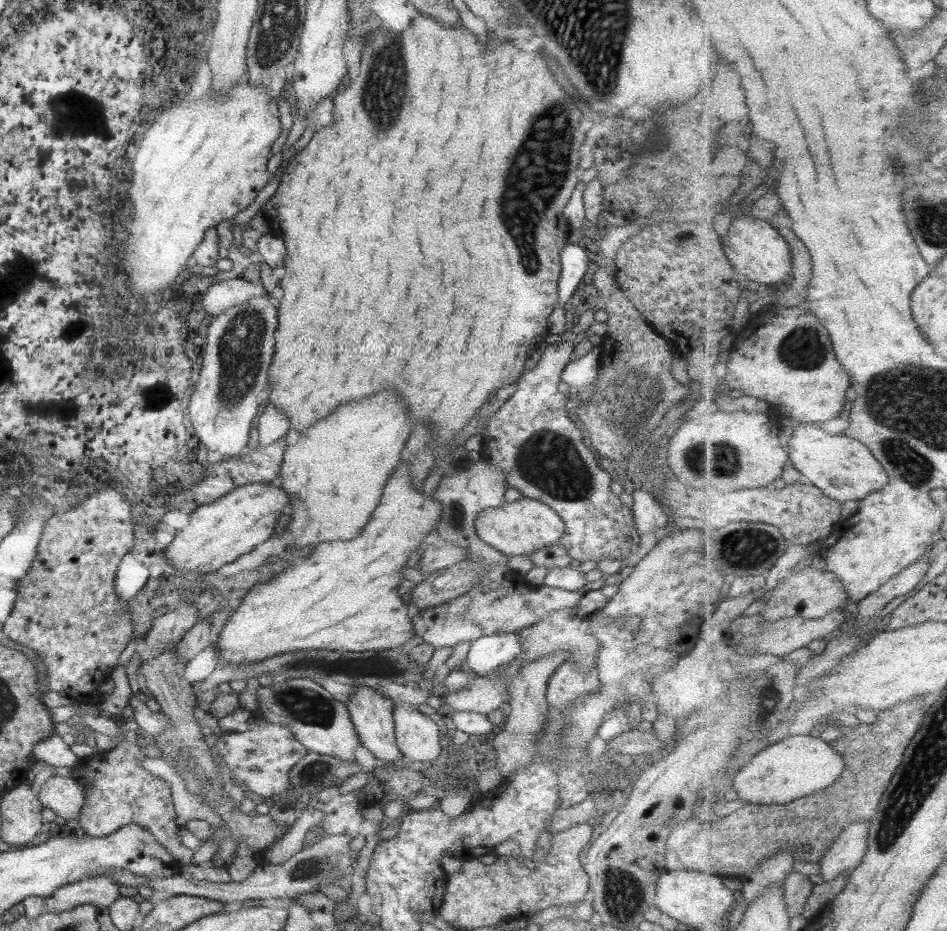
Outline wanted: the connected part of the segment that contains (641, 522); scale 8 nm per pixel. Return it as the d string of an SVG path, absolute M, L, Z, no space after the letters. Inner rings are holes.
M645 489L630 493L632 498L632 519L636 533L647 534L655 528L664 528L670 524L670 517L662 511L659 503Z

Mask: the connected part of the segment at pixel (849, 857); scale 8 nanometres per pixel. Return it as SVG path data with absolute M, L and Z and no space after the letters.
M854 823L836 839L820 864L820 876L831 882L843 872L852 872L863 863L869 850L869 824Z

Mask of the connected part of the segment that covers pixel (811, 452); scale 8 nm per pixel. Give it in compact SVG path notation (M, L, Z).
M796 421L789 423L793 426L793 435L787 444L790 448L788 451L790 461L802 473L804 480L817 486L822 493L844 503L845 501L864 500L873 492L883 489L889 484L889 476L884 465L877 460L872 449L864 442L857 440L856 437L849 437L847 433L827 434L817 424L801 424Z

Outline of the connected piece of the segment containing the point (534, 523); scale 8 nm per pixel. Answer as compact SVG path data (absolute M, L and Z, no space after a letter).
M522 497L510 503L503 502L497 508L481 510L476 515L474 531L481 542L509 558L527 556L550 544L556 544L564 533L564 526L563 521L549 506L538 500Z

